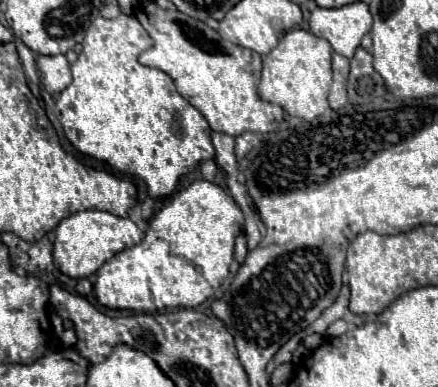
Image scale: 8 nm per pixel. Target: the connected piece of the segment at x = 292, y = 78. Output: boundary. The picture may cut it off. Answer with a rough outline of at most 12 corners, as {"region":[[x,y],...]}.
{"region":[[288,31],[262,57],[258,95],[314,121],[328,109],[332,47]]}

